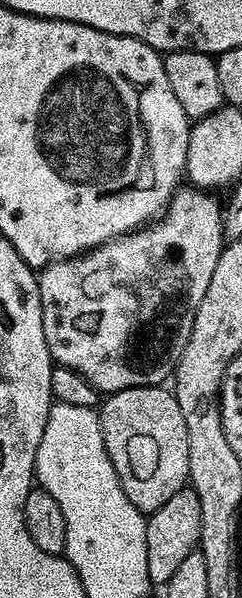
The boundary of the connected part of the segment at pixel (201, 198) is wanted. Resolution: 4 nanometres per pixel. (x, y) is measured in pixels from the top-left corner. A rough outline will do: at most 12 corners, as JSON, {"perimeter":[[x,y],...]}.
{"perimeter":[[221,205],[162,216],[195,277],[129,233],[38,272],[52,360],[101,393],[172,378],[225,246]]}

